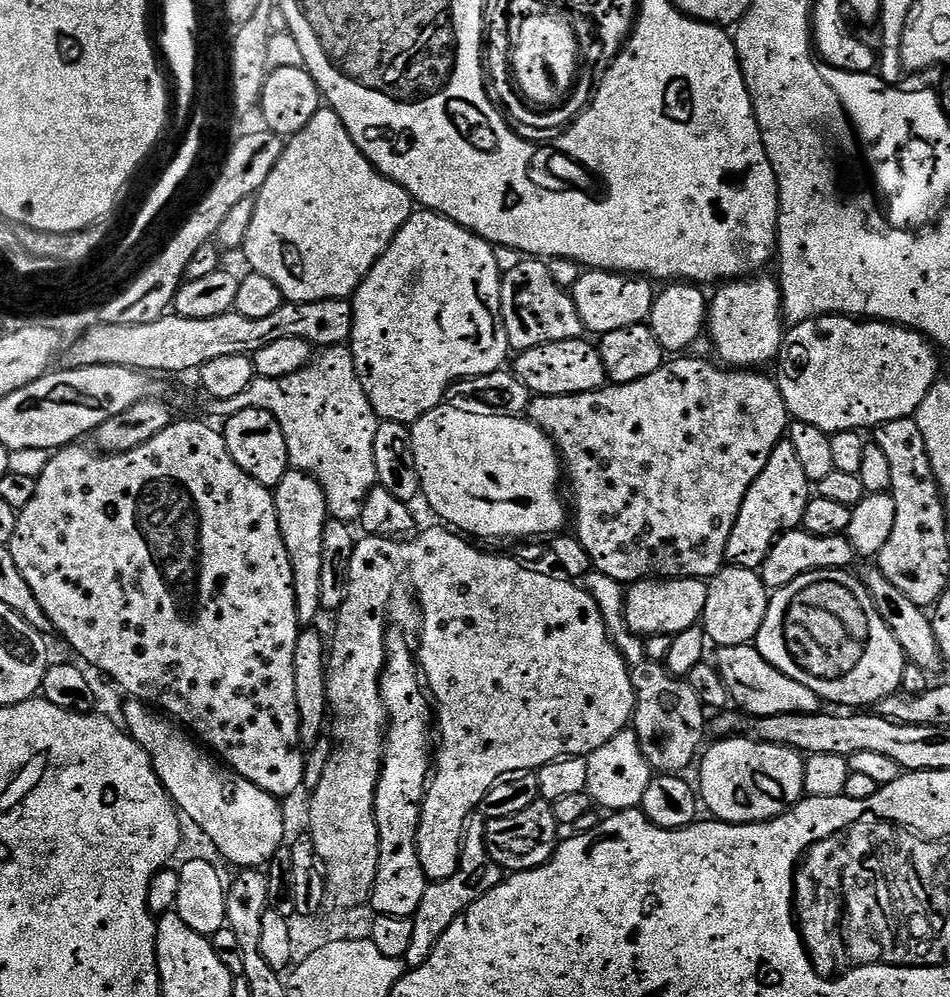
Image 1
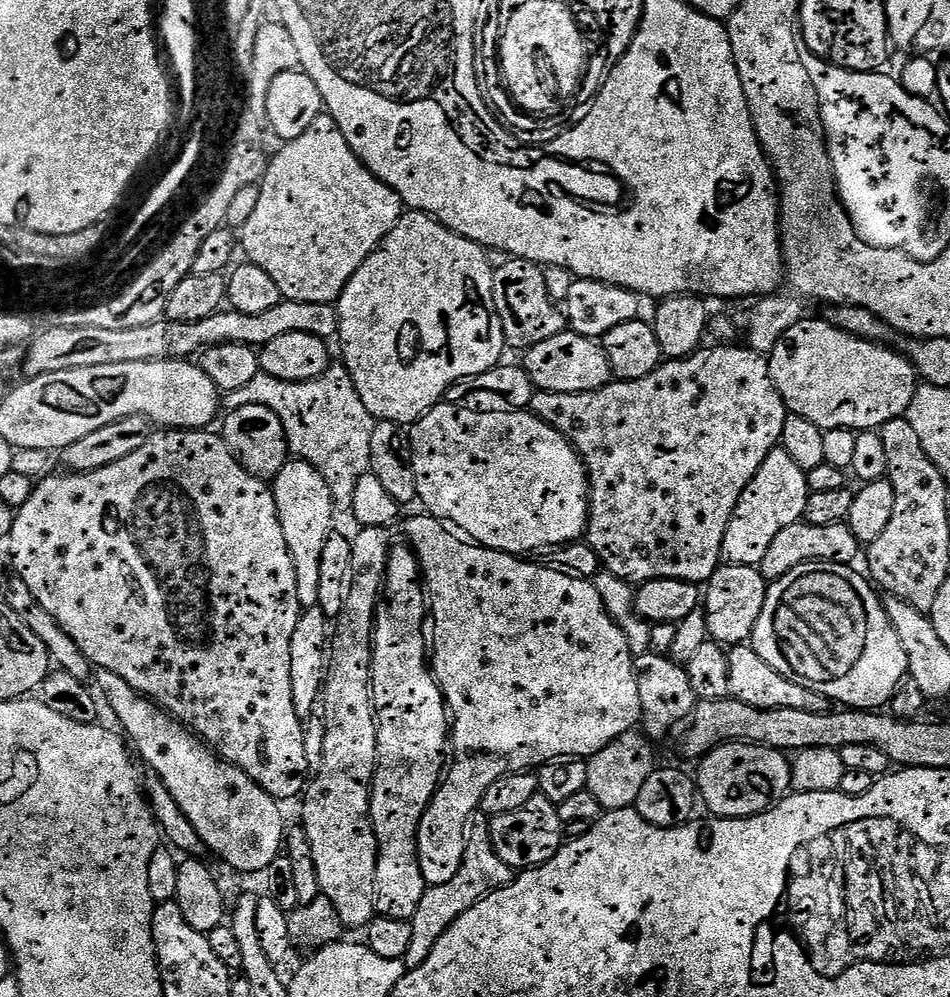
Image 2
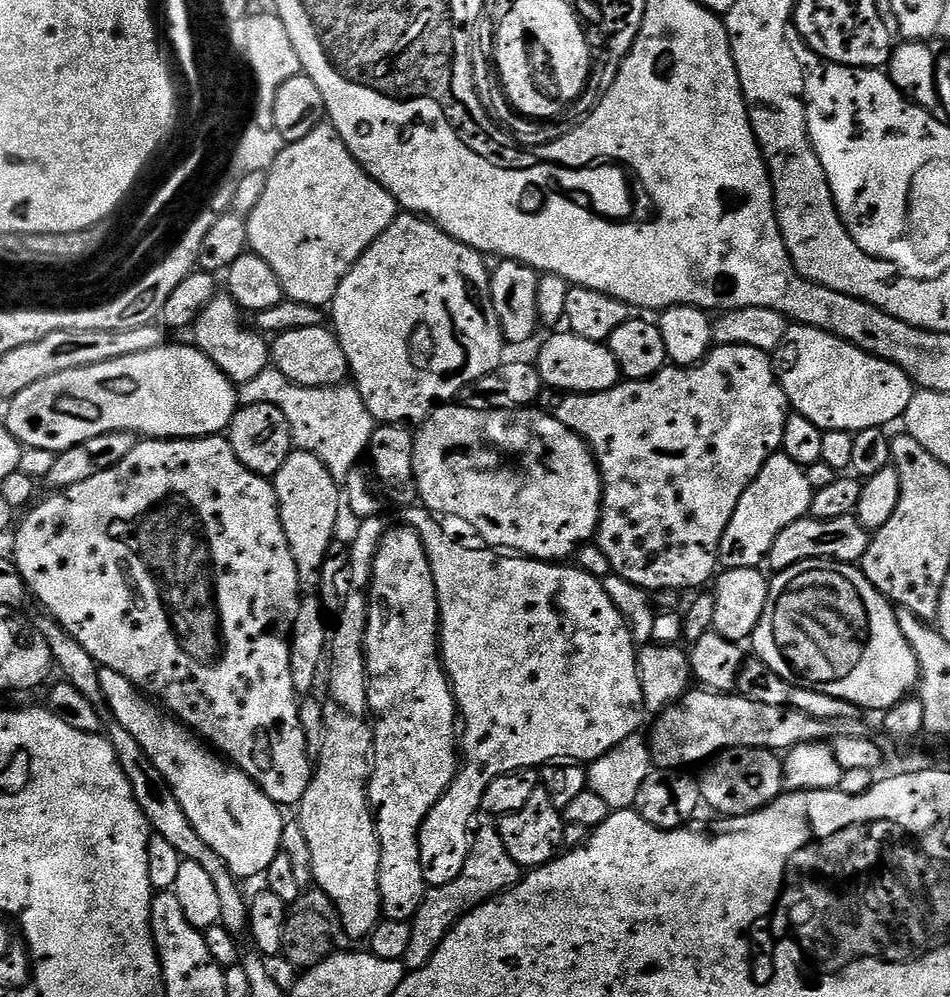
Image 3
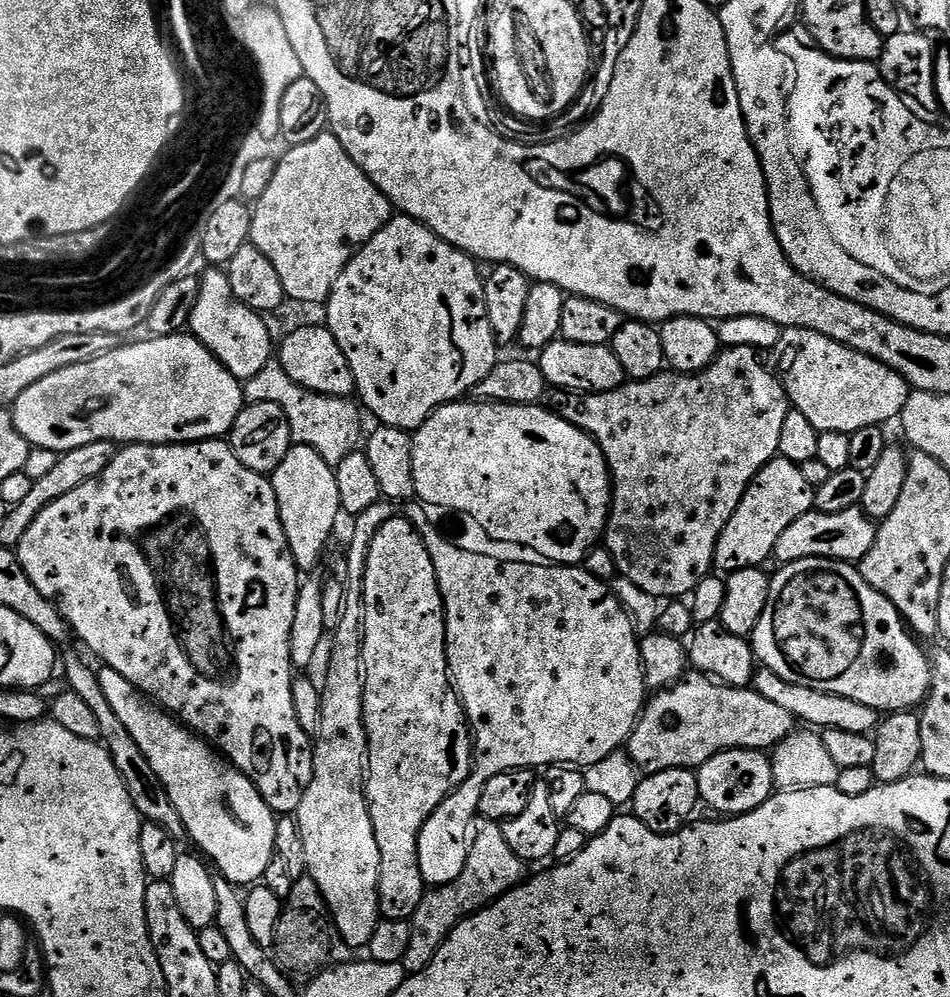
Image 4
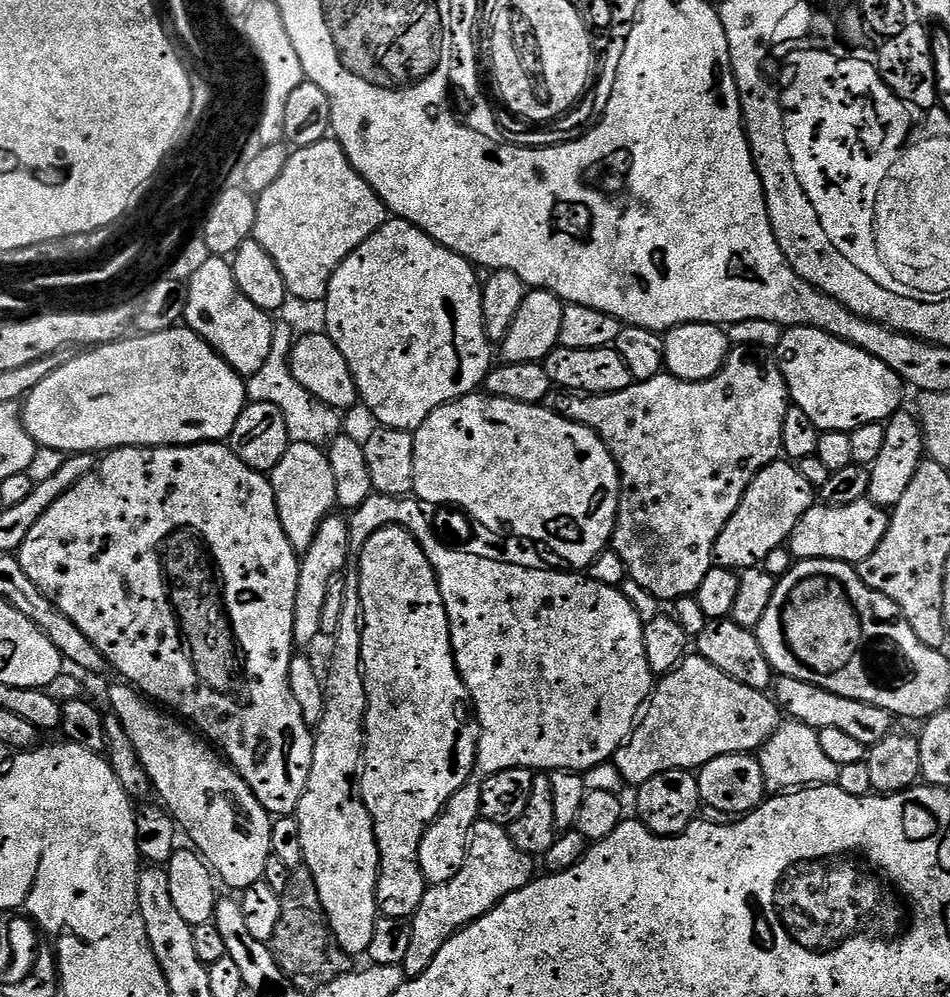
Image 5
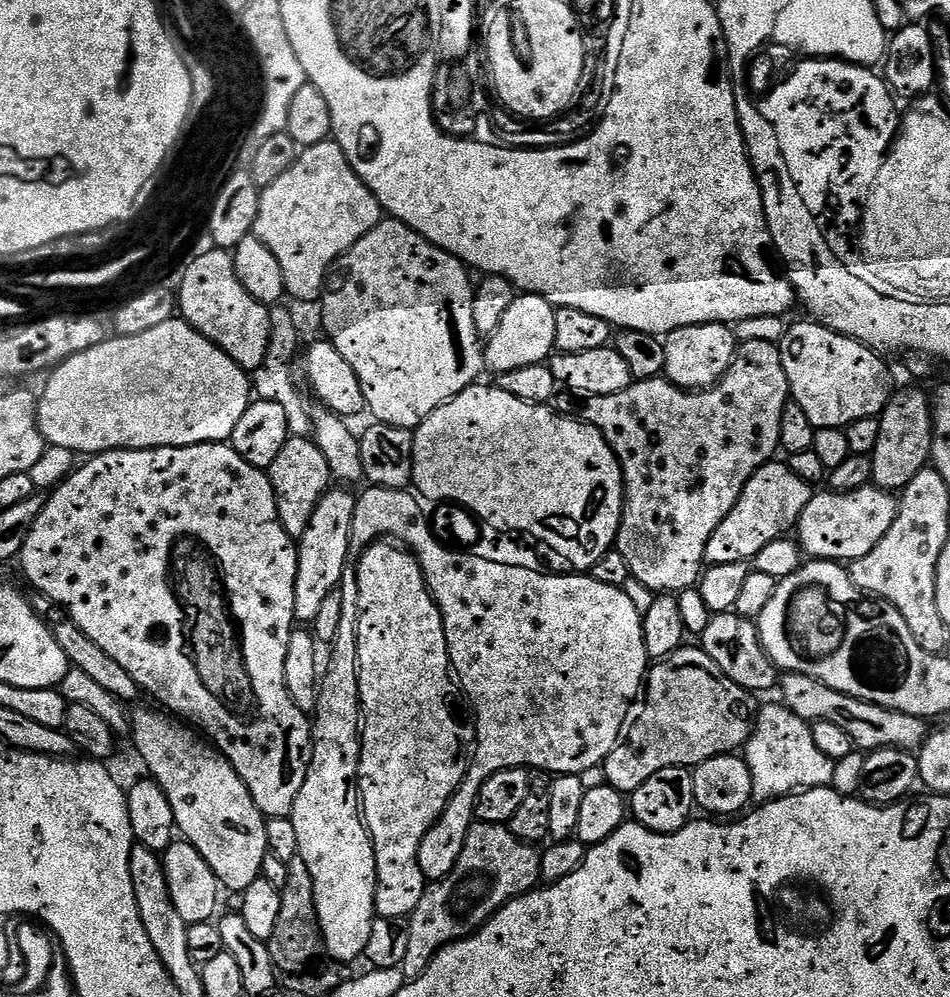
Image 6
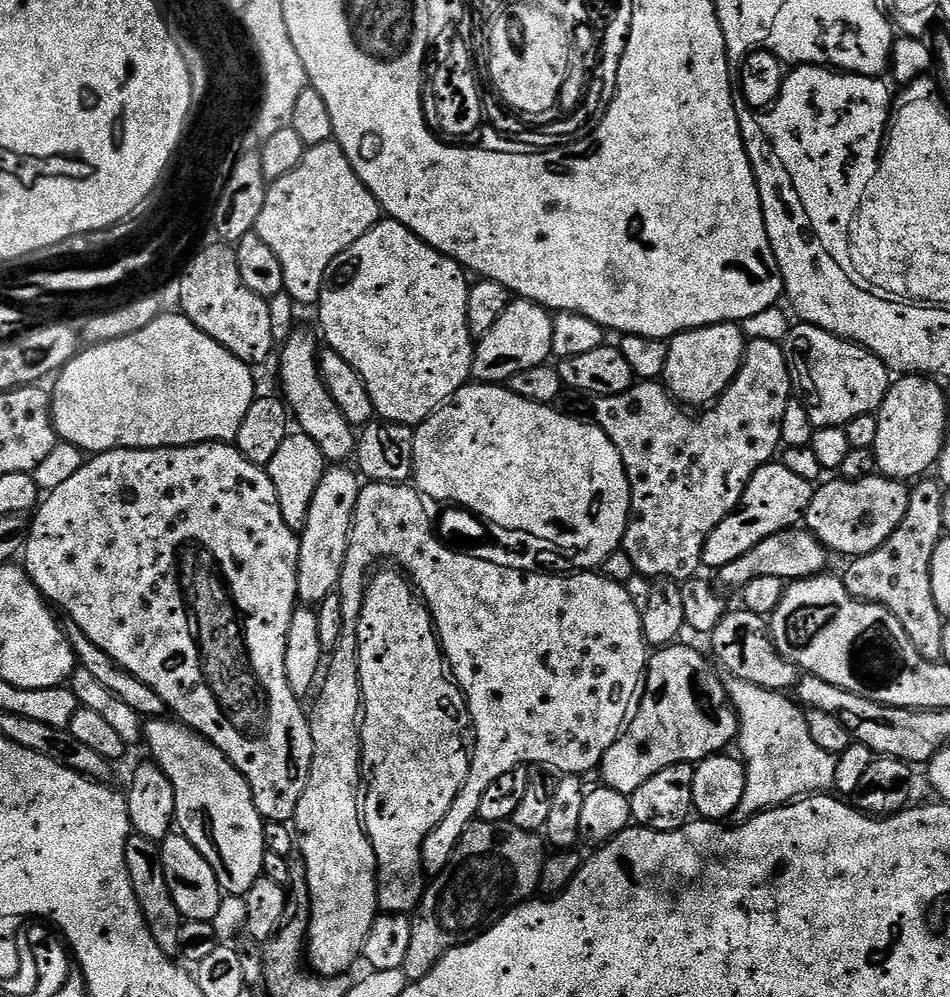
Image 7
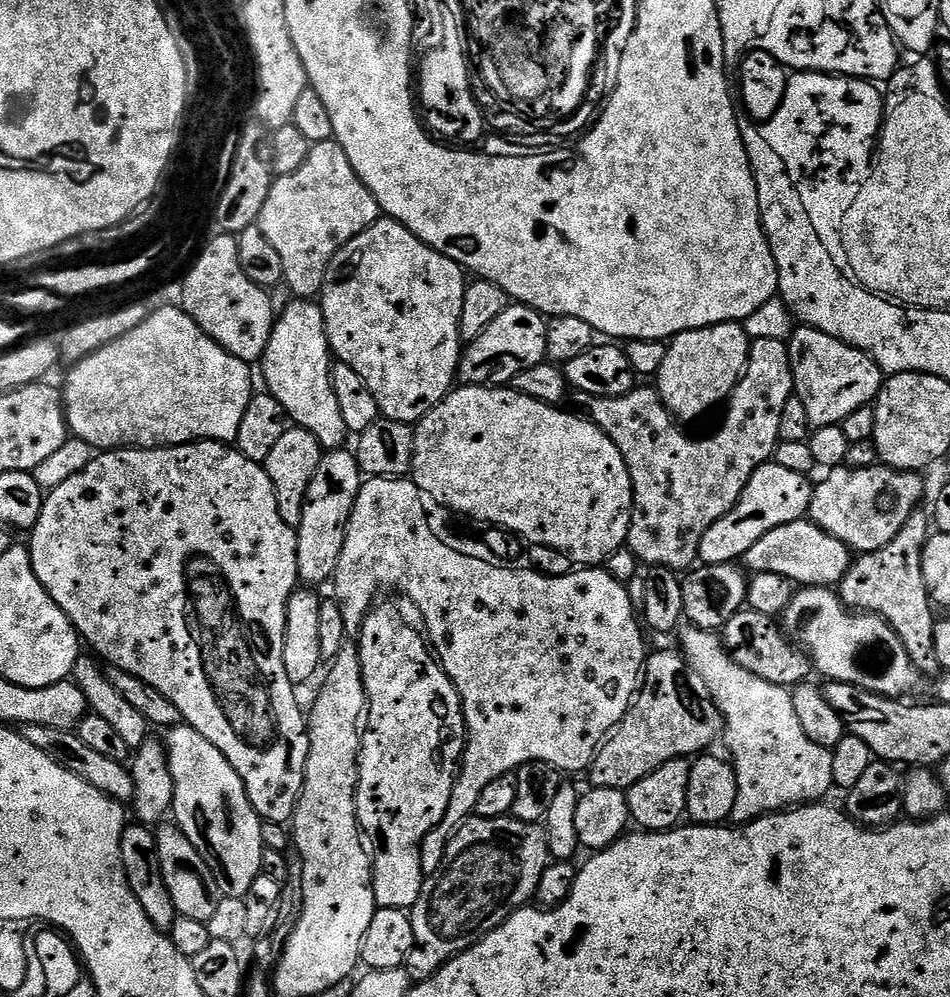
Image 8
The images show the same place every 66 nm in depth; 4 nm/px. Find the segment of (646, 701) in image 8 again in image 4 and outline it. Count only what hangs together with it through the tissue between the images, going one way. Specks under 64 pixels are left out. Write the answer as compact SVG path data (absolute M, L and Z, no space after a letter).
M695 670L653 696L626 745L629 759L644 774L675 768L698 770L710 758L735 748L771 750L788 739L798 724L785 708L762 698L755 687L732 688Z

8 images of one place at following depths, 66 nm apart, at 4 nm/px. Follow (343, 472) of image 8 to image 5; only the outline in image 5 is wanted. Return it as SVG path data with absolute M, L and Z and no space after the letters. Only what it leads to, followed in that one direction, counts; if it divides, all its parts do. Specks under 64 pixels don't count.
M338 514L328 516L319 527L314 542L301 557L298 592L295 595L294 634L293 643L301 648L307 648L314 637L321 633L323 603L333 578L341 575L347 564L348 556L352 554L349 542L349 521L338 517Z

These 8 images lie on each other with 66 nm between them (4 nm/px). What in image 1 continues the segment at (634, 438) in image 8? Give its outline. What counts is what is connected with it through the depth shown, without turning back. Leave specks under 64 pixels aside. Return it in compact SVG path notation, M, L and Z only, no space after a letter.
M672 358L669 359L661 368L654 370L654 374L650 374L646 378L642 378L638 382L630 382L629 384L612 384L605 386L598 392L583 392L582 394L574 394L573 396L538 396L533 395L531 404L528 405L526 413L527 419L537 424L541 430L549 436L557 448L563 463L566 465L566 476L572 479L572 488L576 493L573 494L572 500L576 503L576 512L574 508L574 524L576 520L576 529L574 535L577 540L582 542L582 546L586 546L586 554L590 554L593 569L600 572L606 578L614 578L619 584L631 586L637 580L650 580L653 578L711 578L725 567L726 564L726 546L730 542L730 534L734 530L734 522L738 518L738 514L742 510L742 502L746 498L746 494L750 490L750 486L758 478L758 474L762 474L762 470L766 466L766 462L770 462L770 454L785 439L786 433L790 427L790 417L788 415L788 407L782 398L780 388L776 385L775 379L771 375L763 376L760 370L737 370L731 366L719 366L715 368L708 360L684 360L688 358Z

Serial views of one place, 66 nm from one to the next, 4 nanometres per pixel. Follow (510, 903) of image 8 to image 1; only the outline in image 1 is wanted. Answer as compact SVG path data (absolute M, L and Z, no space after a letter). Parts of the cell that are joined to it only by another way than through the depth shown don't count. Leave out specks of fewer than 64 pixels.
M472 818L468 827L464 829L464 838L460 845L460 862L455 865L452 873L445 880L429 883L426 894L422 894L422 902L418 906L416 915L411 917L414 922L414 938L410 941L410 950L406 957L409 969L420 968L432 957L434 946L450 930L450 922L454 922L465 912L471 904L478 902L494 886L498 886L502 879L502 870L498 862L488 849L486 824L483 819Z

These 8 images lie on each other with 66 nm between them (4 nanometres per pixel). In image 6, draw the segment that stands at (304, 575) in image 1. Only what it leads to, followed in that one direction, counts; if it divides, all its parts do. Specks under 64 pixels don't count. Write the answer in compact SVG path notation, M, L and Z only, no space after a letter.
M292 436L286 442L286 446L282 446L278 458L274 458L274 462L266 469L266 475L276 495L278 518L286 534L293 538L301 538L310 526L319 500L333 483L326 457L323 456L322 450L318 450L315 440L307 436Z

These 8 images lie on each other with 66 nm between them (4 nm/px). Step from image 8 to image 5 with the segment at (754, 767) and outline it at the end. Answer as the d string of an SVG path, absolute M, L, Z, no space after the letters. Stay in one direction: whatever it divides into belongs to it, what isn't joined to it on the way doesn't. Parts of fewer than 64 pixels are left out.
M788 718L779 730L759 749L758 759L764 775L764 786L769 793L783 794L789 790L810 788L817 784L836 784L840 768L822 750L817 729Z

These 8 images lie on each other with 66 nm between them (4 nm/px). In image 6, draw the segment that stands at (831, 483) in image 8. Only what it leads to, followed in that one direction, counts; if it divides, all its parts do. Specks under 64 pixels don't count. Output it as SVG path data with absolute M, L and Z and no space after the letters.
M869 486L854 490L850 494L820 491L813 495L806 510L802 510L798 525L798 543L809 557L837 562L857 560L870 554L870 550L874 550L878 542L882 542L886 530L894 526L898 500L887 488Z

